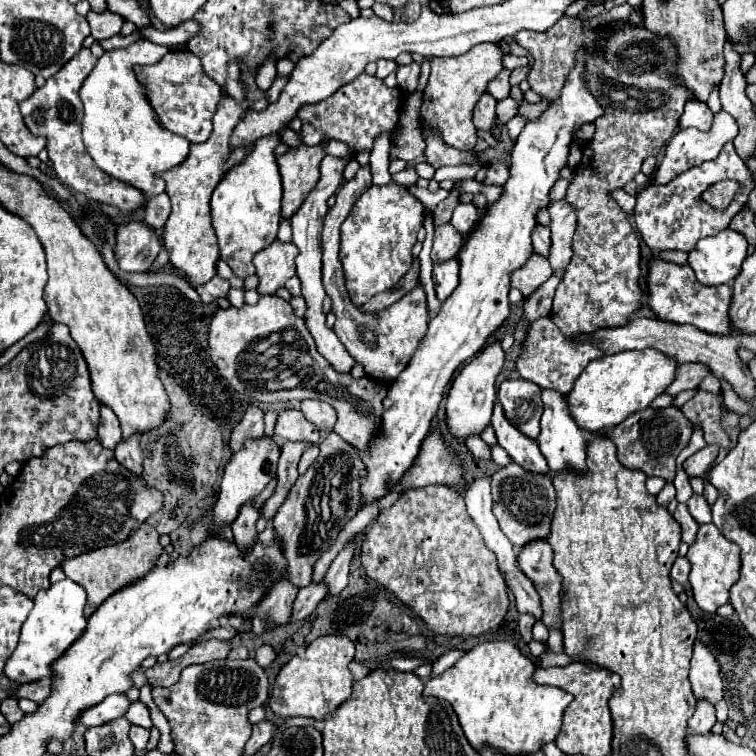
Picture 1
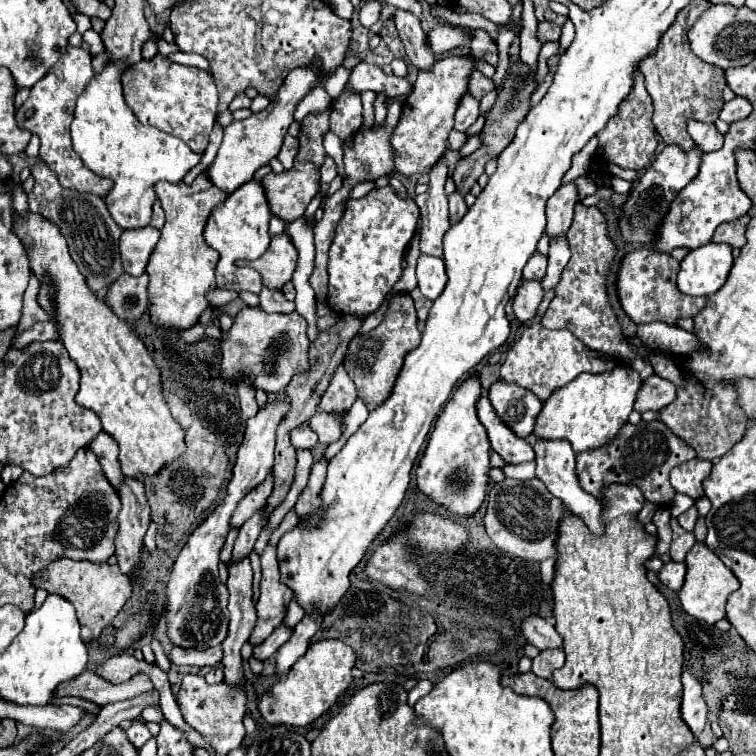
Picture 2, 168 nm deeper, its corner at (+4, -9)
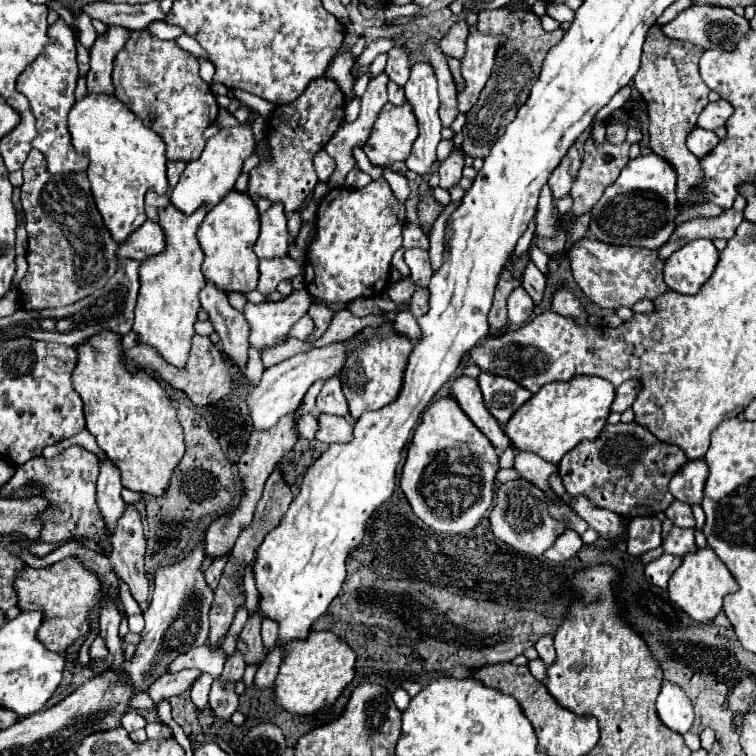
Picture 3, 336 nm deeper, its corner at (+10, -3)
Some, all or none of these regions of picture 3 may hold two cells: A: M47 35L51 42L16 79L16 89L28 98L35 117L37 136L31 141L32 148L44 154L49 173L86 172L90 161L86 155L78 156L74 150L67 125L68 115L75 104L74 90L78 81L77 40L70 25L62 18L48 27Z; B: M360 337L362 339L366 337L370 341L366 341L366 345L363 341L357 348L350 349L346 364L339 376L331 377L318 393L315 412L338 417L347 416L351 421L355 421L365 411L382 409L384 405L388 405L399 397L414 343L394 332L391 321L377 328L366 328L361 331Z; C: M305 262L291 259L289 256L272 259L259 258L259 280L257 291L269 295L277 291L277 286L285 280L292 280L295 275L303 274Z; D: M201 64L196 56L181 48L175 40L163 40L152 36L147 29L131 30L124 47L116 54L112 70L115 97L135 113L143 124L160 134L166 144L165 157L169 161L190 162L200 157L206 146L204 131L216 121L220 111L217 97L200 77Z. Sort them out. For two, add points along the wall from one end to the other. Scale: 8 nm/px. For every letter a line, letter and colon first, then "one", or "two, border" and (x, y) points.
A: one
B: two, border (339, 376), (341, 388), (347, 402), (348, 416)
C: one
D: one

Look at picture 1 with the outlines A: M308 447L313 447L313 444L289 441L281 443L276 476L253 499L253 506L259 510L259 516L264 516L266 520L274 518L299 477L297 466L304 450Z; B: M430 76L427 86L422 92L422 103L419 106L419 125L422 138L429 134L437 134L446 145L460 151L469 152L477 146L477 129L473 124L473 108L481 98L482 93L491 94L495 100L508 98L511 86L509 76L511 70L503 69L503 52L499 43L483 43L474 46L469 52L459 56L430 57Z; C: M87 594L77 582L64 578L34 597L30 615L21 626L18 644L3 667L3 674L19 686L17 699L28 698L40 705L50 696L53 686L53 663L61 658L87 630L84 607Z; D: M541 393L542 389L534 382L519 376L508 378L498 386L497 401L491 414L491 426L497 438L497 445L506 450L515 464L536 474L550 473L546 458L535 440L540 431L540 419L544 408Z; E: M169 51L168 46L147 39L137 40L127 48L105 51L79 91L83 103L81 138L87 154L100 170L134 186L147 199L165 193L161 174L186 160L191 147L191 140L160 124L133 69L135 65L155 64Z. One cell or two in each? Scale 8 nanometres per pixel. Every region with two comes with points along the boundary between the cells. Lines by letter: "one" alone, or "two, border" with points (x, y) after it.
A: two, border (276, 476), (275, 486), (259, 510)
B: two, border (503, 69), (487, 83), (486, 92)
C: two, border (52, 677), (44, 676), (39, 680), (19, 685)
D: two, border (497, 401), (508, 420), (528, 436), (534, 438)
E: one

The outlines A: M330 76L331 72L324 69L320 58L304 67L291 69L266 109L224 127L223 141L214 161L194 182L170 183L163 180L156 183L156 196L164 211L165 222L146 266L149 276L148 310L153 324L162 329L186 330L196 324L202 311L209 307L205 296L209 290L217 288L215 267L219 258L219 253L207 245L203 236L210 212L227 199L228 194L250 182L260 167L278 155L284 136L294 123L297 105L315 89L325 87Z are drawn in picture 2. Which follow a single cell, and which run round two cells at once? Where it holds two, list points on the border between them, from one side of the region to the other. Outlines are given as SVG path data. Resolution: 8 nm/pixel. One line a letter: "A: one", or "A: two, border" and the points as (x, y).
A: two, border (207, 170), (206, 176), (227, 194)

